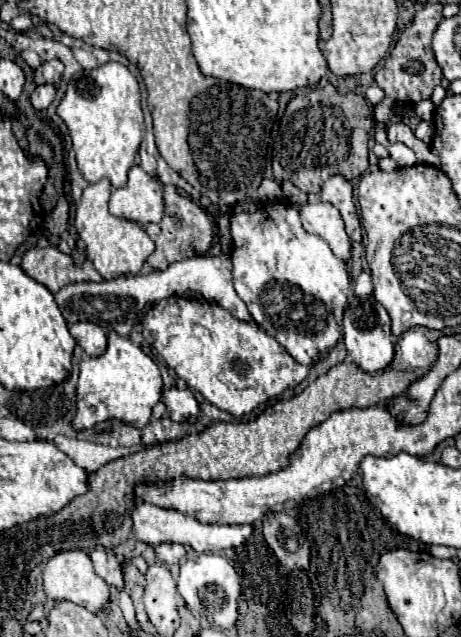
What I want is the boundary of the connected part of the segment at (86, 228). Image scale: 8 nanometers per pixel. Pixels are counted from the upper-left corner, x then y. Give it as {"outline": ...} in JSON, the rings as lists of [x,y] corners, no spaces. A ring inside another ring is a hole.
{"outline":[[[106,178],[96,184],[90,184],[84,190],[82,200],[76,208],[76,230],[80,238],[86,242],[88,260],[94,264],[96,272],[106,280],[122,274],[138,274],[146,258],[154,252],[154,242],[150,240],[150,236],[144,232],[142,226],[130,220],[112,216],[108,212],[110,192],[112,192],[112,184]]]}

